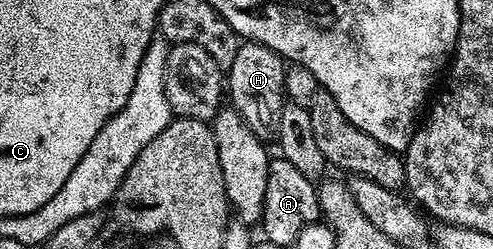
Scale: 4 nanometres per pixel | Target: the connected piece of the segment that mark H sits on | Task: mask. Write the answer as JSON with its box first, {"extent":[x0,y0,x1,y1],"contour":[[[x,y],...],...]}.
{"extent":[225,41,285,135],"contour":[[[255,41],[240,44],[237,59],[233,59],[226,74],[225,85],[229,90],[229,101],[231,97],[230,104],[239,110],[239,114],[247,120],[247,124],[260,135],[266,134],[266,129],[270,125],[272,128],[279,120],[279,114],[285,104],[284,74],[284,58]]]}

